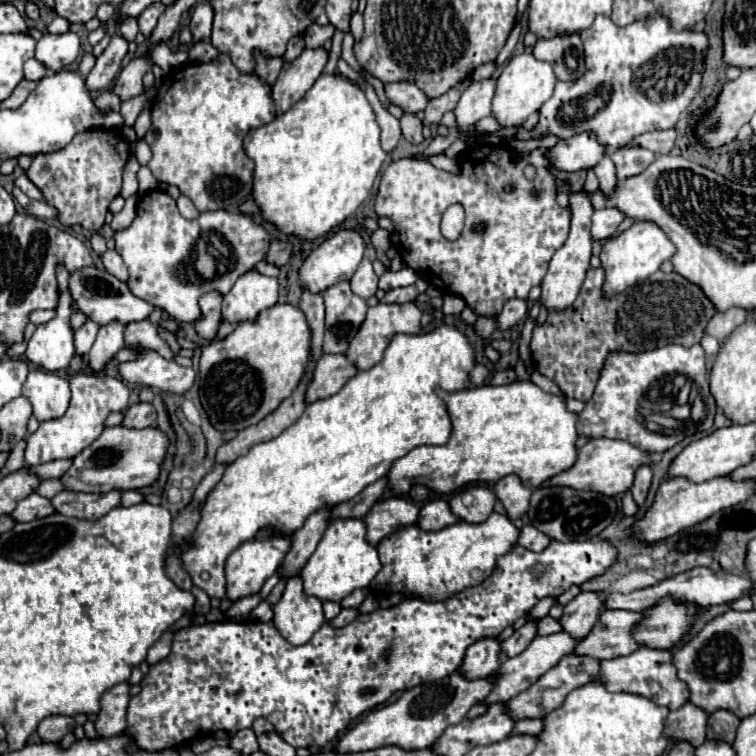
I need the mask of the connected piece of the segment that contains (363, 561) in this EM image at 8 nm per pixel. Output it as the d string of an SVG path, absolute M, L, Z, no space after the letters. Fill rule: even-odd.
M336 518L330 522L316 552L302 568L300 578L304 582L304 592L310 596L320 598L322 602L340 602L356 588L366 588L380 568L382 564L378 560L378 550L366 540L366 522L362 518Z

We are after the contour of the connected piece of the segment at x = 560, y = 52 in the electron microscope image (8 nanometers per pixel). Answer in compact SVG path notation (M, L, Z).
M576 32L554 38L538 38L534 44L534 56L538 60L548 60L558 80L576 80L584 74L582 40Z

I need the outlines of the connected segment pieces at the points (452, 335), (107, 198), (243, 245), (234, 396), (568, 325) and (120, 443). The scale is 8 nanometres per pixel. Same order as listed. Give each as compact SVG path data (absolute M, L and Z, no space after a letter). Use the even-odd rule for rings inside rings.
M442 324L442 326L436 326L432 332L428 334L396 334L392 336L386 352L384 352L384 358L370 370L364 370L364 372L358 372L356 376L352 376L352 380L348 380L338 394L326 398L326 400L318 400L314 404L308 404L304 414L300 416L300 420L296 420L292 426L288 426L276 440L270 440L270 442L262 442L262 444L256 444L248 450L248 454L236 458L224 472L224 478L218 482L218 486L208 494L204 506L202 506L202 520L192 536L192 548L188 552L184 552L184 568L186 572L192 576L192 582L194 586L202 588L210 598L218 598L218 600L224 600L226 598L226 576L224 576L224 564L226 564L226 558L228 554L238 548L242 542L246 540L252 540L254 534L264 528L264 526L270 526L270 528L276 528L278 532L284 532L284 534L292 534L294 530L298 530L304 520L320 506L336 506L344 500L352 500L358 492L362 492L368 484L376 482L378 478L386 476L392 468L392 464L406 456L410 450L414 450L416 446L422 446L422 444L446 444L450 434L452 434L452 422L450 422L450 416L448 416L448 408L446 408L446 402L442 400L440 392L460 392L460 390L466 390L470 388L470 372L476 364L476 352L474 352L474 346L470 344L470 340L466 338L464 332L460 332L456 326L448 326L448 324Z
M92 128L56 152L38 154L26 176L42 192L44 202L58 210L58 222L62 226L82 226L84 230L98 232L104 226L104 216L110 202L120 194L122 172L130 158L130 142L120 128Z
M156 188L140 198L132 226L122 232L116 232L114 240L116 240L116 250L122 256L130 274L126 282L130 292L152 306L160 306L178 322L194 322L196 318L200 318L198 296L208 288L216 288L218 292L226 294L232 288L232 284L238 280L238 276L252 270L258 262L266 260L272 236L262 224L254 222L252 216L240 212L234 214L226 210L214 210L200 214L200 218L196 220L184 220L184 216L176 208L176 200L172 200L164 190ZM200 260L202 262L208 260L208 268L202 272L198 268Z
M274 304L254 320L240 326L226 338L202 348L200 358L200 400L212 426L234 434L258 424L280 406L300 384L310 364L310 326L304 312L292 304Z
M590 268L586 272L586 280L582 284L582 290L576 298L576 302L564 310L550 310L548 318L544 324L534 326L532 332L532 364L534 368L556 382L560 390L568 398L576 400L590 400L596 388L596 382L600 380L600 372L604 368L606 356L612 352L628 352L628 354L640 354L646 350L662 348L668 344L680 344L684 348L690 348L694 344L700 344L706 324L712 320L712 316L718 312L716 306L708 300L708 296L702 292L700 286L688 282L684 276L676 272L654 272L646 282L630 286L612 298L606 298L602 292L604 286L604 270L600 268Z
M112 426L104 428L104 432L74 458L68 474L62 476L64 488L72 488L76 492L110 492L112 488L120 490L140 490L154 484L160 476L162 462L168 452L168 436L156 426L148 428L126 428Z

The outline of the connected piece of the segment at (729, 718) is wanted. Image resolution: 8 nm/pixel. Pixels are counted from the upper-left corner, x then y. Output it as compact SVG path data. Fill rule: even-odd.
M716 710L708 718L708 738L712 740L728 740L730 744L734 742L736 730L740 726L740 718L728 710ZM712 722L714 722L714 732L712 732Z

